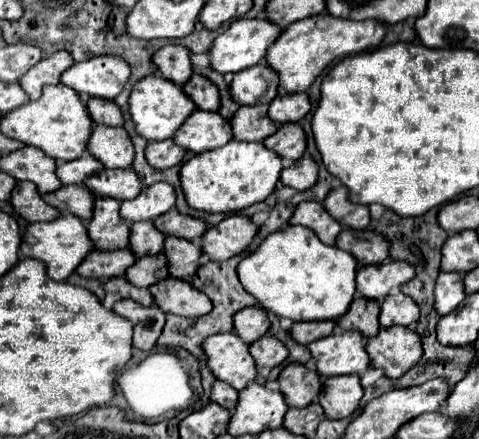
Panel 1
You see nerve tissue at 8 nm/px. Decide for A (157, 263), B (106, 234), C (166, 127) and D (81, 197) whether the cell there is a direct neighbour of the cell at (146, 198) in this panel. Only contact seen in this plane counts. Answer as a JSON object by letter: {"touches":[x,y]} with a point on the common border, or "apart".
{"A":"apart","B":{"touches":[121,215]},"C":"apart","D":"apart"}

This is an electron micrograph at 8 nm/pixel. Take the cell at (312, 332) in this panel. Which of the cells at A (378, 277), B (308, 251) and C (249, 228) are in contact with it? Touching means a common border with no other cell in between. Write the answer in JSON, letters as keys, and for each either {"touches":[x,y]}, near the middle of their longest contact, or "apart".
{"A":"apart","B":{"touches":[315,319]},"C":"apart"}

